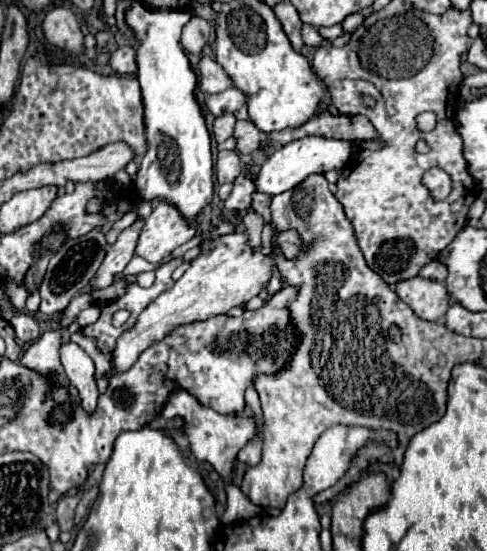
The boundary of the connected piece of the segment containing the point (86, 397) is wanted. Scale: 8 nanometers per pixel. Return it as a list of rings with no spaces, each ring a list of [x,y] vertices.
[[[63,342],[59,354],[63,362],[63,372],[69,378],[69,382],[77,388],[85,412],[93,412],[99,396],[99,390],[95,386],[93,360],[75,342]]]

